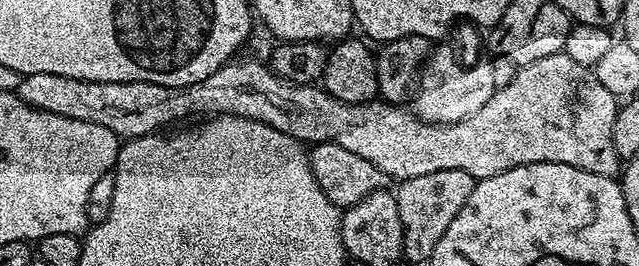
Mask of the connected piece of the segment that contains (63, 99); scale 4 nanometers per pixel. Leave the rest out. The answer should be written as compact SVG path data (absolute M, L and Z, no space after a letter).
M565 53L560 54L552 54L551 56L543 56L543 60L535 60L531 64L527 64L526 66L520 67L516 71L517 75L514 76L513 79L510 80L509 83L498 85L497 90L491 96L491 100L487 100L487 104L483 104L483 108L479 108L479 112L475 112L475 116L467 116L467 120L459 120L458 122L452 122L451 124L443 124L440 126L439 124L435 124L434 122L425 122L422 118L418 118L416 114L410 112L404 105L394 104L391 102L386 102L384 100L374 100L372 102L343 102L338 98L335 98L328 94L320 85L317 84L306 84L304 86L300 86L299 84L295 84L294 82L284 82L281 79L281 76L275 73L264 61L261 62L237 62L238 60L230 60L225 63L224 66L221 66L213 73L211 76L207 76L207 80L199 80L199 84L191 84L190 86L160 86L159 84L151 84L150 82L88 82L87 80L75 80L71 76L51 76L47 72L35 72L34 74L26 74L24 77L20 79L21 87L16 87L16 94L23 99L24 102L29 106L34 106L36 110L46 110L49 114L58 114L59 116L67 116L71 120L87 120L91 124L103 124L103 128L111 128L111 132L115 132L118 138L122 140L128 140L130 138L142 138L143 136L147 136L148 134L158 133L162 128L169 127L161 127L161 126L169 126L172 122L177 122L180 118L185 118L188 114L205 114L201 116L220 116L222 114L234 114L235 116L239 116L240 118L250 118L251 120L255 120L256 122L262 122L263 124L267 124L271 128L275 128L279 132L283 132L287 136L291 136L292 138L296 138L298 142L302 144L316 144L319 142L330 142L331 144L339 144L339 148L347 148L347 152L355 152L355 156L360 156L363 160L368 160L370 164L375 164L375 168L379 168L379 172L383 172L386 176L386 179L393 180L393 178L397 178L396 181L398 183L406 182L407 180L411 180L415 176L427 176L431 172L439 172L440 170L446 170L447 168L459 168L459 172L467 172L470 176L472 176L475 180L480 180L482 178L486 178L487 176L495 176L499 172L507 172L511 168L515 168L516 166L522 166L523 164L535 164L536 162L554 162L555 164L571 164L571 168L583 168L583 172L595 172L599 176L607 176L608 178L617 178L619 171L622 169L623 160L618 156L615 152L615 140L613 139L613 125L615 124L615 116L617 115L619 109L619 99L614 96L611 92L607 92L607 88L603 88L603 84L599 84L599 80L593 74L592 69L590 67L584 66L583 64L577 63L575 60L571 60L571 56L567 56Z

